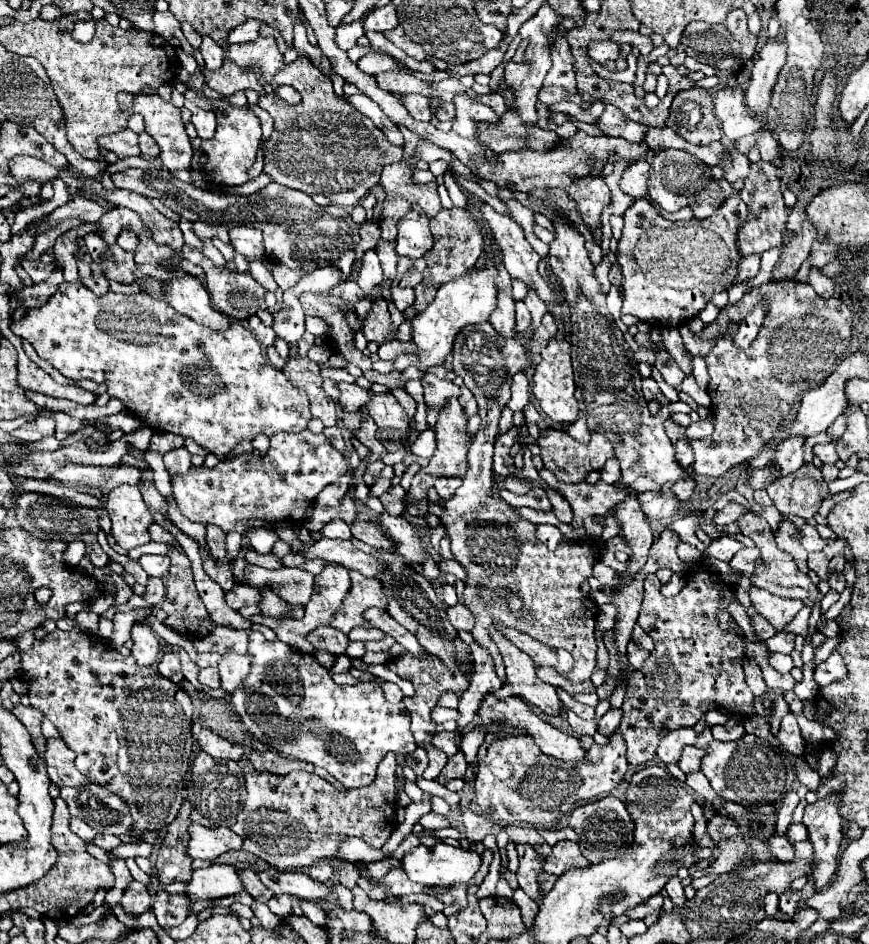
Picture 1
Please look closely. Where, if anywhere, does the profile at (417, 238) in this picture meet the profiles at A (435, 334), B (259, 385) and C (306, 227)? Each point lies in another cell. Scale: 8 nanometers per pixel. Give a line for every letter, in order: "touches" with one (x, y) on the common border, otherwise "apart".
A: apart
B: apart
C: apart

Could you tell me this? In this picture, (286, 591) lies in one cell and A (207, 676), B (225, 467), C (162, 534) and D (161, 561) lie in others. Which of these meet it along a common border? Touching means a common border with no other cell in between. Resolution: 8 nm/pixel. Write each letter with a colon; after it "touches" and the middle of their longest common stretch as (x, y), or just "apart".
A: apart
B: touches (243, 572)
C: apart
D: apart

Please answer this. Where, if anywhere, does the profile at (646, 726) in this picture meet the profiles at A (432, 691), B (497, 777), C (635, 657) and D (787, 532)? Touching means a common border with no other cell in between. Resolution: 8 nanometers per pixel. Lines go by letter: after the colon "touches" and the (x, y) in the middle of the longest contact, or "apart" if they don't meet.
A: apart
B: touches (625, 746)
C: touches (643, 662)
D: apart

